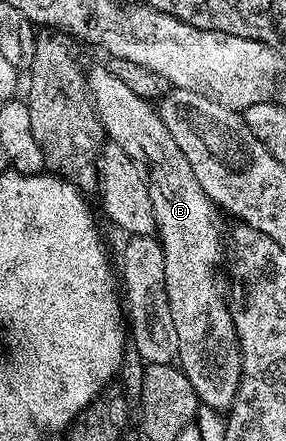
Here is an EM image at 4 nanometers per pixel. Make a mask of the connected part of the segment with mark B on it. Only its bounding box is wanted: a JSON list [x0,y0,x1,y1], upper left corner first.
[87,64,241,411]

